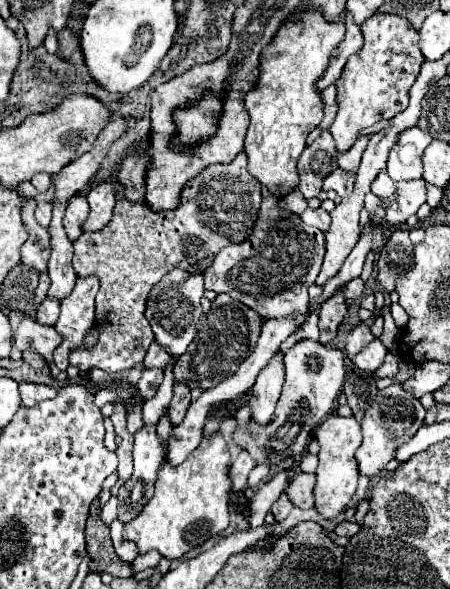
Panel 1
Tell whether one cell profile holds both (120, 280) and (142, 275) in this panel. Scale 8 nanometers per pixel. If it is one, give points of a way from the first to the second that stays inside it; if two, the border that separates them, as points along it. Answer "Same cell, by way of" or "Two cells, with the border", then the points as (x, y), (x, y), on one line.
Same cell, by way of (125, 271)

